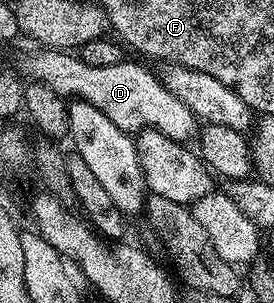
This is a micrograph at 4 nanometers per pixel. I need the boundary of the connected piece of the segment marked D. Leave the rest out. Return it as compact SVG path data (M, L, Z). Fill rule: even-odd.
M43 47L37 48L35 51L37 53L30 54L24 61L25 74L23 73L23 76L25 78L48 85L50 91L62 95L65 99L79 99L85 105L98 107L98 111L102 111L102 115L106 115L106 119L110 119L110 123L114 123L114 127L118 127L124 133L135 135L141 129L157 129L162 131L162 135L184 143L189 140L187 137L192 132L192 136L197 132L198 122L190 111L190 107L186 107L186 103L174 99L174 95L170 95L170 91L166 91L166 87L160 82L160 78L155 72L150 73L144 66L135 65L131 59L114 63L114 67L90 67L90 63L82 63L80 56L72 51Z

